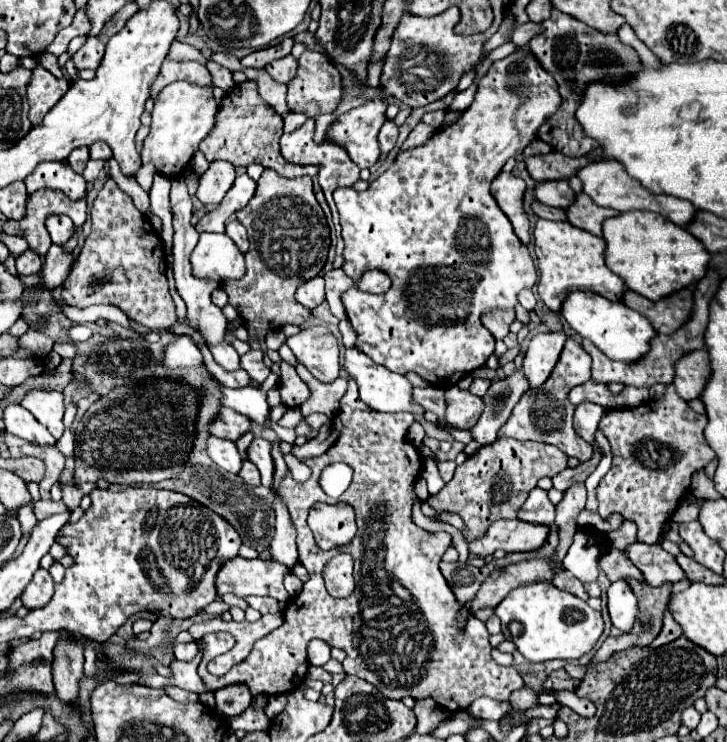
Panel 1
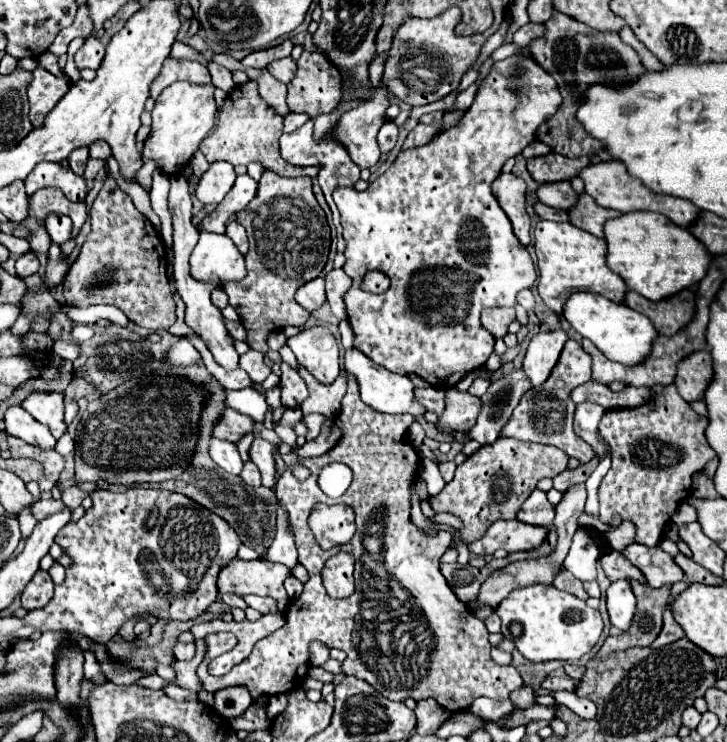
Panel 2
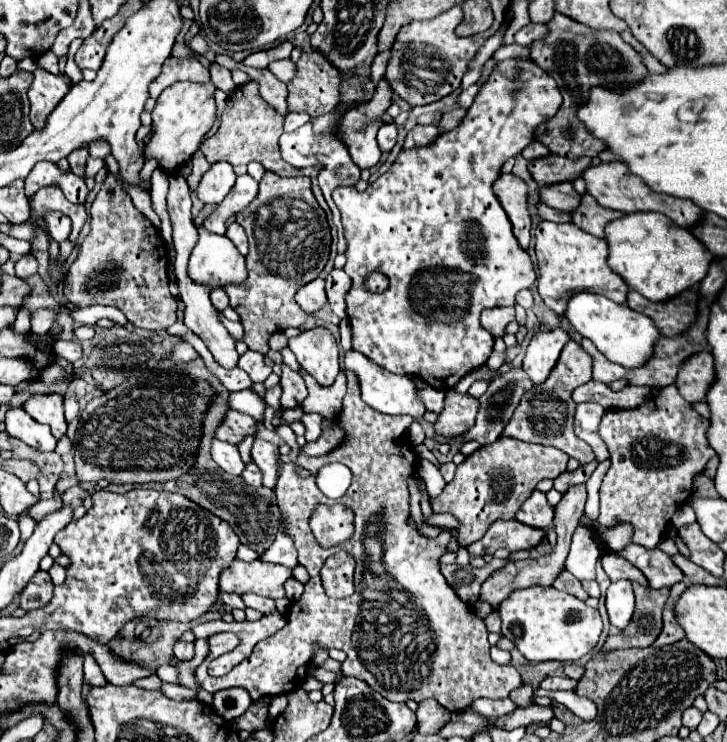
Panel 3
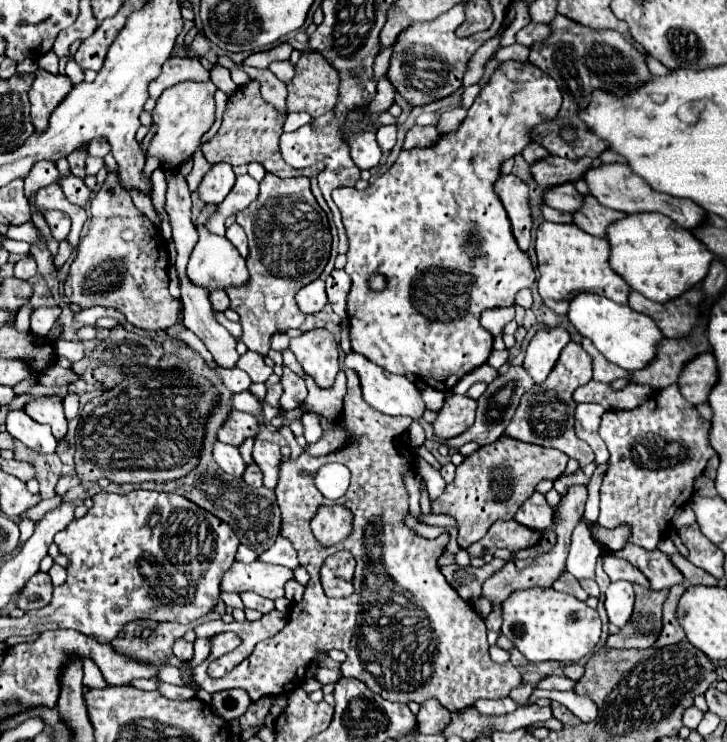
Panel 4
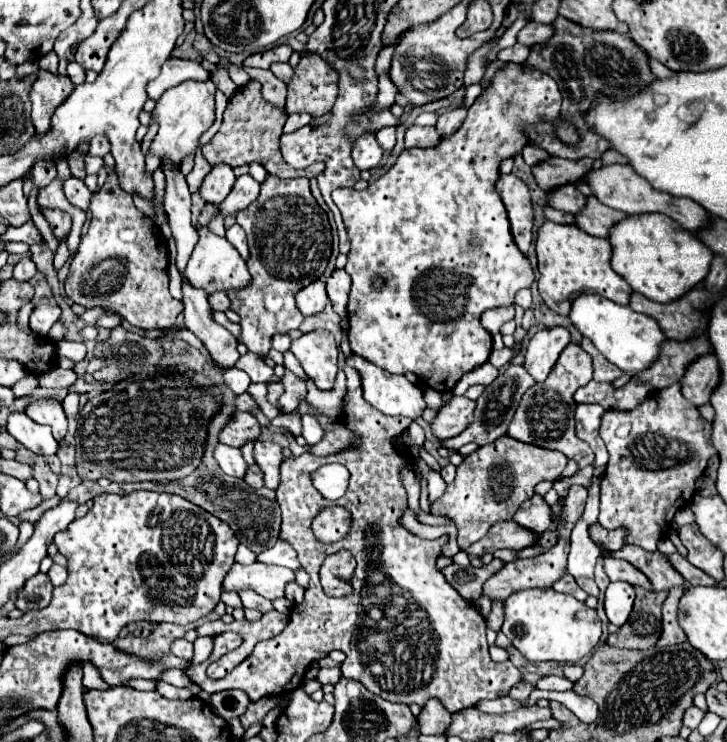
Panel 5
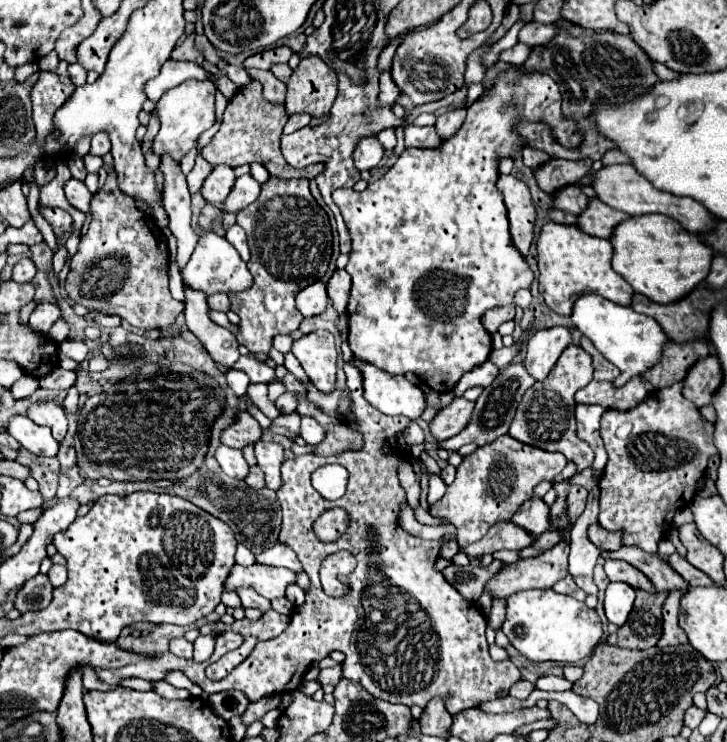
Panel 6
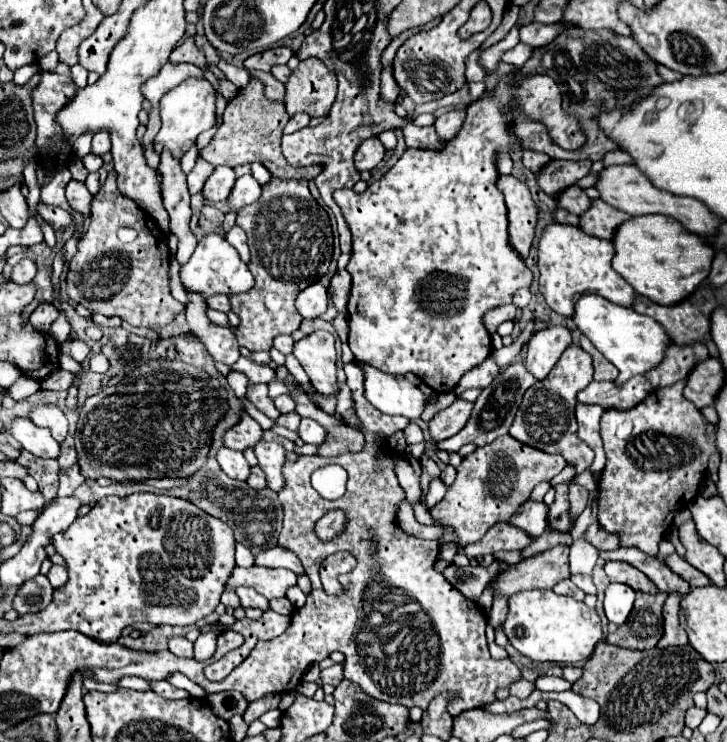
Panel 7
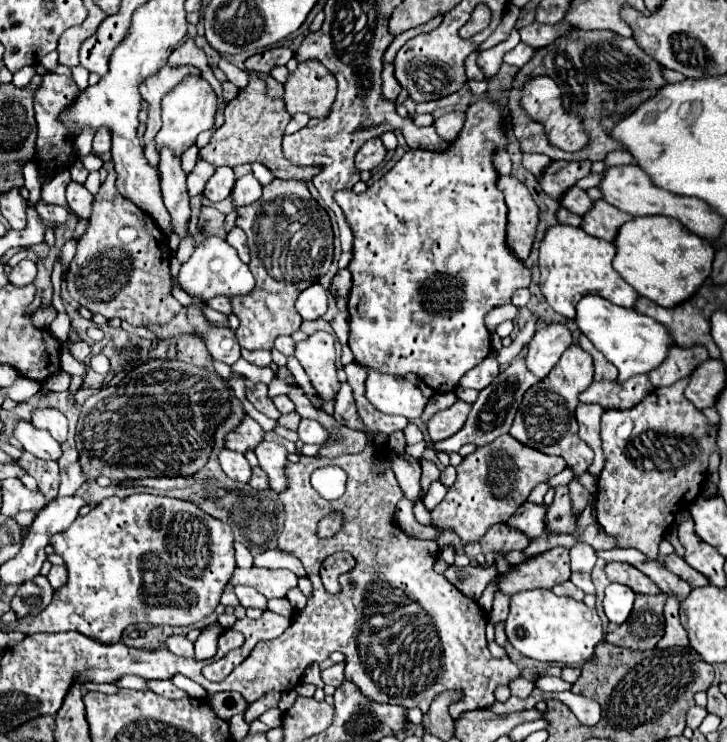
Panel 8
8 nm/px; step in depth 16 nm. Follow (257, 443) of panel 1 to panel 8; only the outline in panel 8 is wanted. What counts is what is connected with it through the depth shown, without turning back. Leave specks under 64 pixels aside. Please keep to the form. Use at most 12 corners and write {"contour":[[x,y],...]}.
{"contour":[[276,442],[256,446],[260,468],[272,490],[284,492],[288,450]]}

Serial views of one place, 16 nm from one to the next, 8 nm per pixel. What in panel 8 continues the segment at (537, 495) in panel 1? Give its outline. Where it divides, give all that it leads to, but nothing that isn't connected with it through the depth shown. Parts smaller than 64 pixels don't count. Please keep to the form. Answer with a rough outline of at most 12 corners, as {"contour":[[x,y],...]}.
{"contour":[[524,502],[506,524],[530,540],[544,532],[544,510]]}

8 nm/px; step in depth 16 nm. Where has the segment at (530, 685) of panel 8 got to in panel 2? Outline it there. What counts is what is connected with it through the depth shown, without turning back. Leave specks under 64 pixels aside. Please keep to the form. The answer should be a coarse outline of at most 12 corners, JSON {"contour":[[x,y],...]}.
{"contour":[[530,686],[514,690],[510,700],[516,708],[536,704],[534,690]]}

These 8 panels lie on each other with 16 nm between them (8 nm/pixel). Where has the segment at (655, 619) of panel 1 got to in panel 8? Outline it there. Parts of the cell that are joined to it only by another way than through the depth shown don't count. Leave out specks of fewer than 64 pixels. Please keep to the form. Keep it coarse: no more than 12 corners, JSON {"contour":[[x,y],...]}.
{"contour":[[636,596],[606,634],[622,648],[652,650],[664,636],[666,596]]}

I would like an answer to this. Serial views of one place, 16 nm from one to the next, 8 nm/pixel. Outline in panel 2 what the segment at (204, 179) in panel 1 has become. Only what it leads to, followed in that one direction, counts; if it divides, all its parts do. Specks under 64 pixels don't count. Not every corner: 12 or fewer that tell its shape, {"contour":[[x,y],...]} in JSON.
{"contour":[[214,162],[202,176],[196,196],[220,204],[234,186],[232,164]]}

